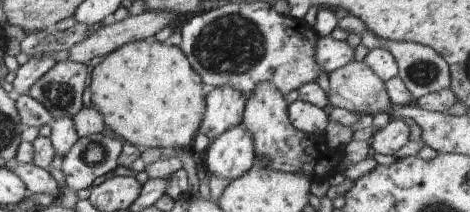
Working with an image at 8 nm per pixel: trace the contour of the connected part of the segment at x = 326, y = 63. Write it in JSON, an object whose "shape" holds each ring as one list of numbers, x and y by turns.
{"shape":[[328,35,318,40,315,57,326,74,329,74,338,67,352,61,354,59,354,50,355,48,350,46,347,40,336,40]]}

